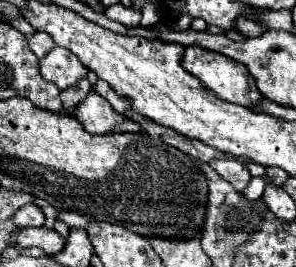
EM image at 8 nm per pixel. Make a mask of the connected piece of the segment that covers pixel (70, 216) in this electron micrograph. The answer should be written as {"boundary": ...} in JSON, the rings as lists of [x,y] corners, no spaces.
{"boundary":[[[60,212],[58,220],[66,222],[70,228],[76,228],[76,226],[86,228],[90,222],[94,222],[90,216],[82,216],[82,214],[78,214],[77,212]]]}

